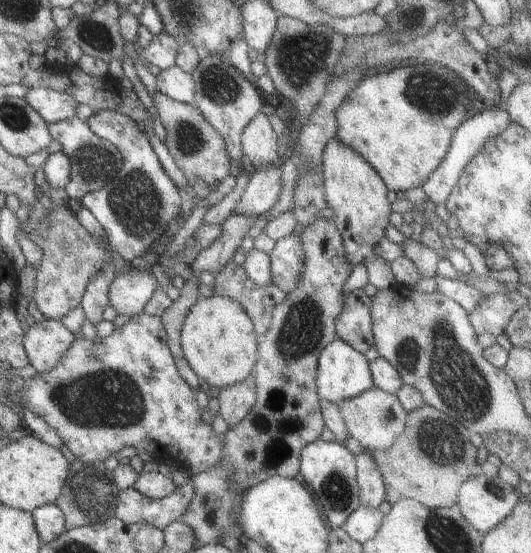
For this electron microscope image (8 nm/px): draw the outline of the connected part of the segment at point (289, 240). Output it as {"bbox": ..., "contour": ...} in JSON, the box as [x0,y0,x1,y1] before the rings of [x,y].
{"bbox":[270,233,304,293],"contour":[[[291,233],[274,242],[270,256],[270,280],[282,291],[290,293],[299,282],[304,259],[300,234]]]}

